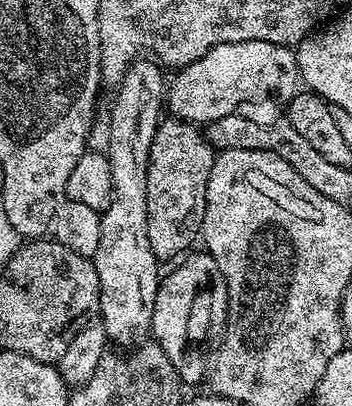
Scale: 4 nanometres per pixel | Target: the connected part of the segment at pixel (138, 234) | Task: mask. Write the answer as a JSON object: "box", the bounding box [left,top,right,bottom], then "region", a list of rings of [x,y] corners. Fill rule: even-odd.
{"box":[93,57,165,349],"region":[[[140,57],[128,67],[125,77],[117,84],[116,91],[119,92],[116,93],[115,104],[111,107],[111,128],[107,131],[107,147],[105,146],[105,154],[109,161],[109,169],[113,169],[113,197],[111,198],[111,204],[108,205],[99,216],[99,220],[101,221],[101,241],[97,241],[97,253],[95,254],[93,262],[97,269],[97,281],[99,282],[98,318],[105,327],[105,333],[107,334],[108,340],[110,340],[112,344],[120,343],[120,345],[123,346],[120,348],[123,349],[130,348],[150,332],[151,318],[153,317],[153,305],[155,304],[159,280],[161,278],[161,270],[159,271],[159,267],[161,267],[160,260],[155,258],[153,249],[149,245],[149,225],[147,224],[147,174],[149,173],[149,149],[153,145],[153,137],[157,133],[159,124],[165,115],[165,79],[163,83],[163,74],[165,74],[164,68],[156,63],[154,58],[151,57]]]}

